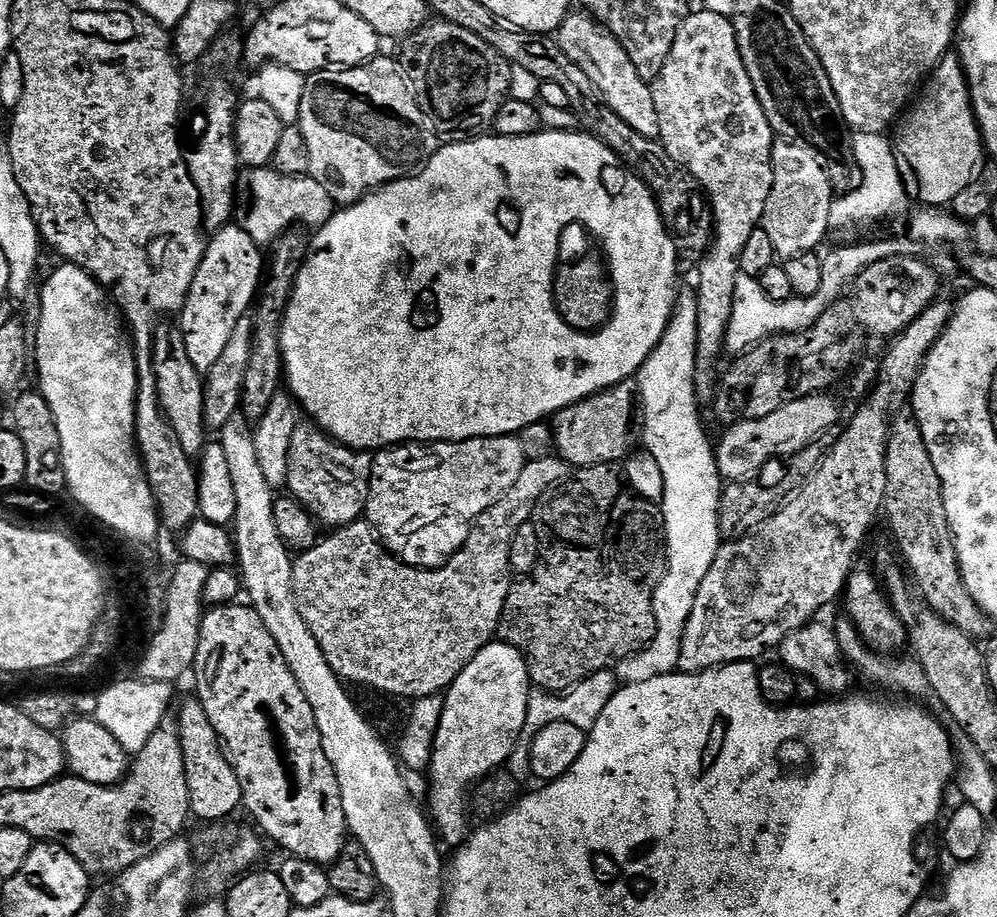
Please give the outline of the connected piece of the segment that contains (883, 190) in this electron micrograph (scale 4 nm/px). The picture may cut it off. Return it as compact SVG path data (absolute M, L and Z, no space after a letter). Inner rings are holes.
M853 131L852 145L854 158L858 158L858 166L862 170L862 186L858 186L858 190L853 192L845 192L834 200L829 222L835 231L848 230L855 224L868 224L871 220L884 220L887 216L902 211L908 204L909 189L904 175L900 173L893 141L883 132Z

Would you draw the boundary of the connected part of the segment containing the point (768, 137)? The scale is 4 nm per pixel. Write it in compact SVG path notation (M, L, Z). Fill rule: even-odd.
M703 10L695 12L684 17L678 30L678 38L674 38L674 46L670 46L670 54L662 66L662 74L658 74L658 78L651 81L650 87L654 106L658 110L658 139L663 144L666 154L670 154L670 158L674 158L678 166L686 166L686 170L690 170L690 174L698 178L711 203L712 215L716 222L712 248L698 266L700 285L695 285L694 288L698 302L696 399L708 402L715 397L718 387L716 363L720 360L720 352L725 351L727 327L730 326L731 311L734 310L735 282L741 273L742 250L750 234L754 234L754 230L761 227L767 198L770 197L770 190L774 186L774 170L771 169L774 133L762 110L762 102L758 102L758 94L754 94L754 82L750 82L750 74L746 74L746 66L738 50L738 38L731 19Z

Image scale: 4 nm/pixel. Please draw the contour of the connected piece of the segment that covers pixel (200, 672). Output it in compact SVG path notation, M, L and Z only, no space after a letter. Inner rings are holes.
M233 602L205 611L194 661L195 695L232 761L242 786L243 807L248 807L259 831L285 848L288 856L331 866L349 835L334 766L322 750L314 710L282 658L278 642L270 638L256 611L242 605Z

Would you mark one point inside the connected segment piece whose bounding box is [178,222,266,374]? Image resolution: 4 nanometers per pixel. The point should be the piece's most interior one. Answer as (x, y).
(230, 274)

